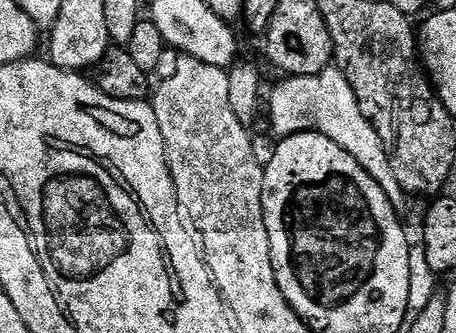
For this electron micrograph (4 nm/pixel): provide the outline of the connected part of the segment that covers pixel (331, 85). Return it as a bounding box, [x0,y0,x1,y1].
[267,66,407,209]

